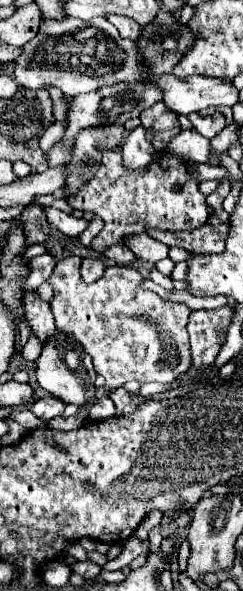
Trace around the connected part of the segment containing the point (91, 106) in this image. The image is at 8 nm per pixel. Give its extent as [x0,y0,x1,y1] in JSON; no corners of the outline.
[47,84,159,167]

